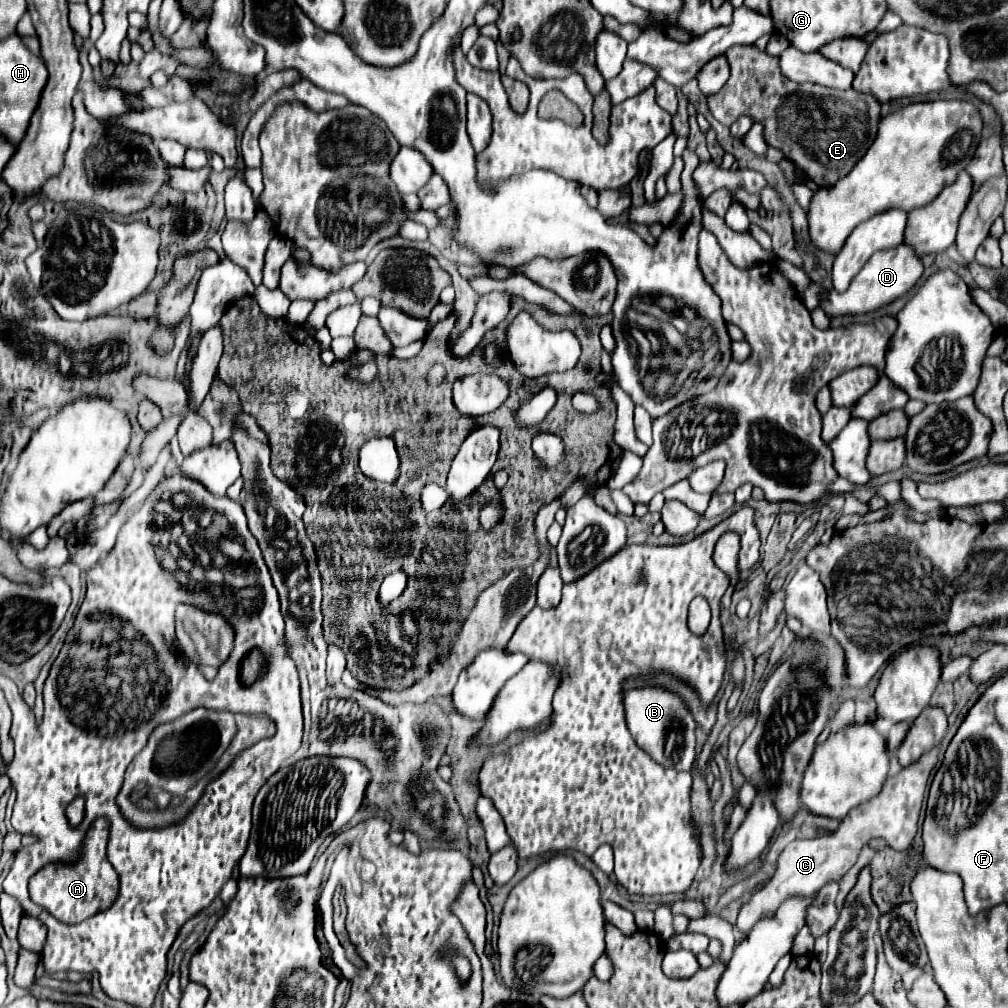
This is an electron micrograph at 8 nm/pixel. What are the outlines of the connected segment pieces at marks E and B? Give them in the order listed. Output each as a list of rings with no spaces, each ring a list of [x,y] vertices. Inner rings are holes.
[[[755,46],[729,48],[729,66],[731,66],[731,78],[727,80],[727,84],[721,88],[719,94],[707,98],[709,110],[715,116],[715,120],[719,120],[723,126],[731,126],[739,116],[745,114],[751,116],[755,122],[761,122],[765,126],[767,144],[779,148],[785,154],[785,158],[799,164],[817,186],[829,188],[837,184],[837,180],[845,178],[873,144],[881,112],[879,112],[879,102],[871,94],[861,94],[855,92],[853,88],[845,90],[843,94],[827,94],[823,86],[809,82],[807,84],[791,82],[781,76],[777,64],[755,64]]]
[[[645,686],[635,690],[623,690],[625,722],[637,746],[641,746],[663,768],[675,768],[689,772],[695,760],[695,720],[681,696],[657,688]]]

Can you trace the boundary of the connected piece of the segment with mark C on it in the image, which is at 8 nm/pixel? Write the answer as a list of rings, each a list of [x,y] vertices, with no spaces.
[[[939,746],[931,748],[931,752],[935,752],[935,756],[925,754],[925,756],[921,756],[921,760],[903,768],[897,776],[887,778],[885,784],[883,784],[883,790],[873,800],[853,808],[847,814],[847,818],[841,820],[841,824],[835,832],[817,836],[813,840],[791,842],[779,856],[779,866],[777,866],[775,876],[763,888],[759,888],[751,896],[749,902],[743,904],[743,908],[739,912],[739,918],[737,918],[737,930],[745,936],[761,916],[773,914],[775,908],[787,896],[793,896],[793,894],[811,896],[813,892],[823,888],[827,882],[841,880],[841,876],[845,876],[847,870],[851,870],[853,864],[857,862],[859,852],[873,838],[885,840],[887,846],[893,848],[893,850],[907,850],[911,846],[913,838],[915,838],[915,832],[917,832],[923,794],[925,794],[925,788],[927,788],[929,772],[933,770],[933,766],[939,760]]]

